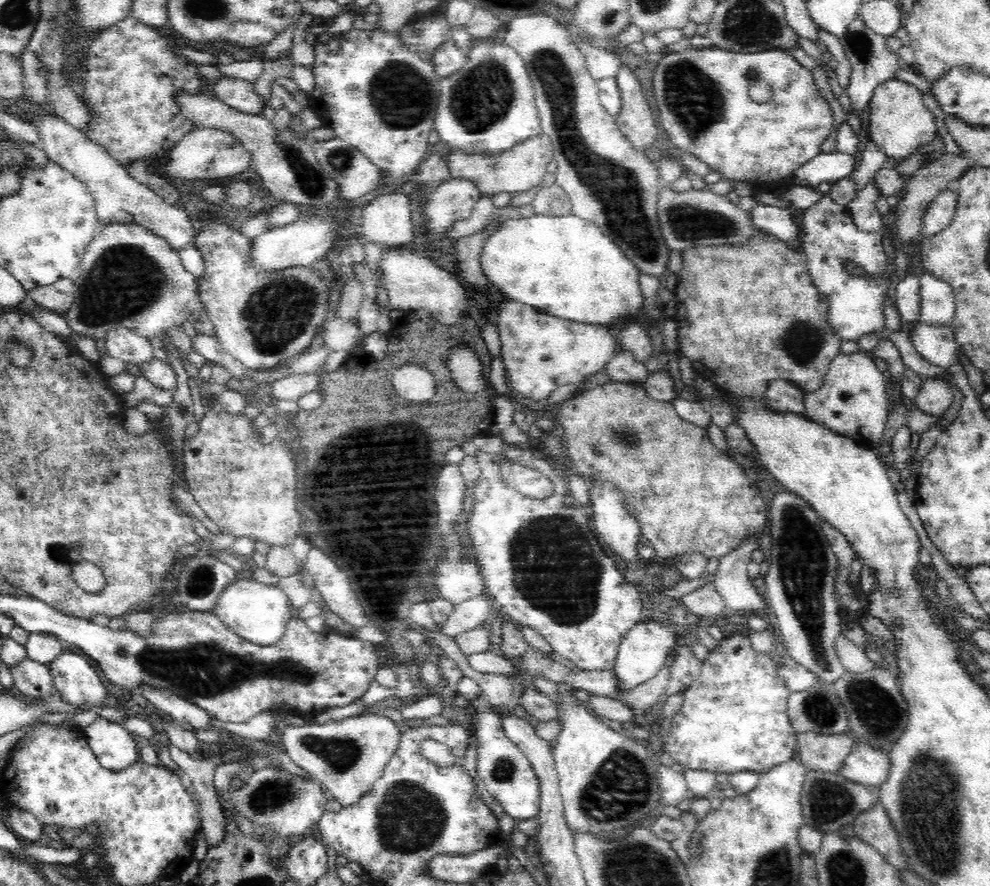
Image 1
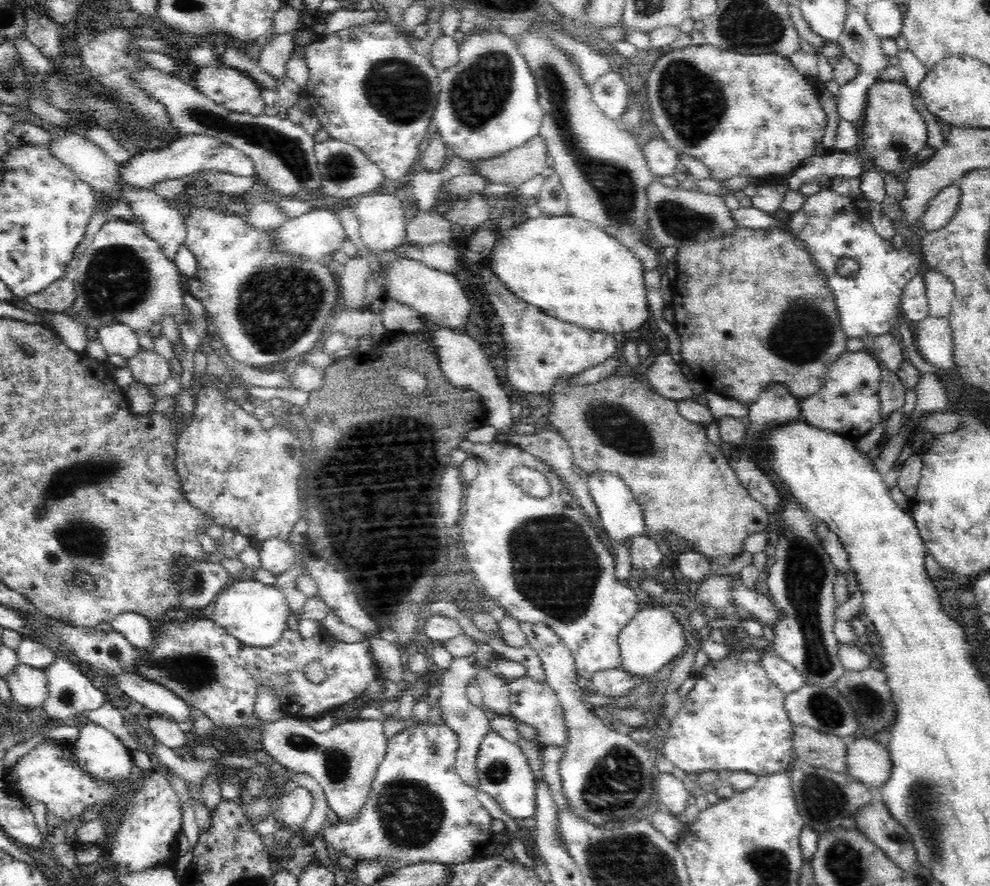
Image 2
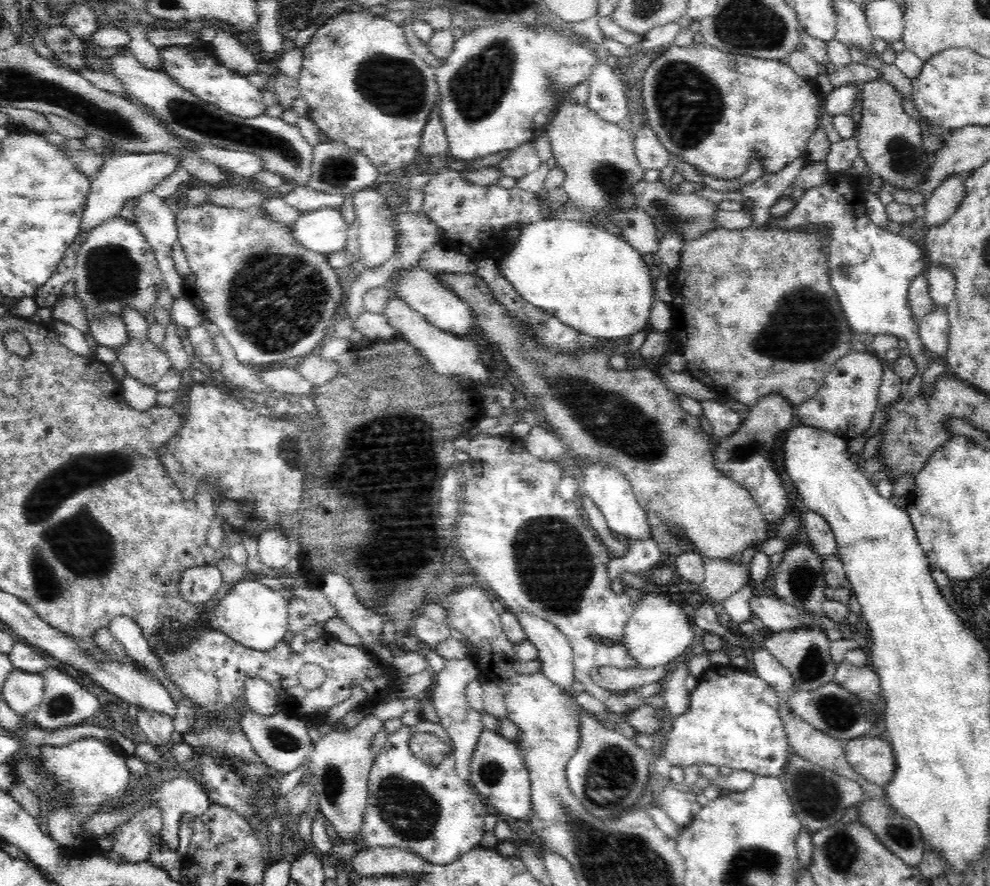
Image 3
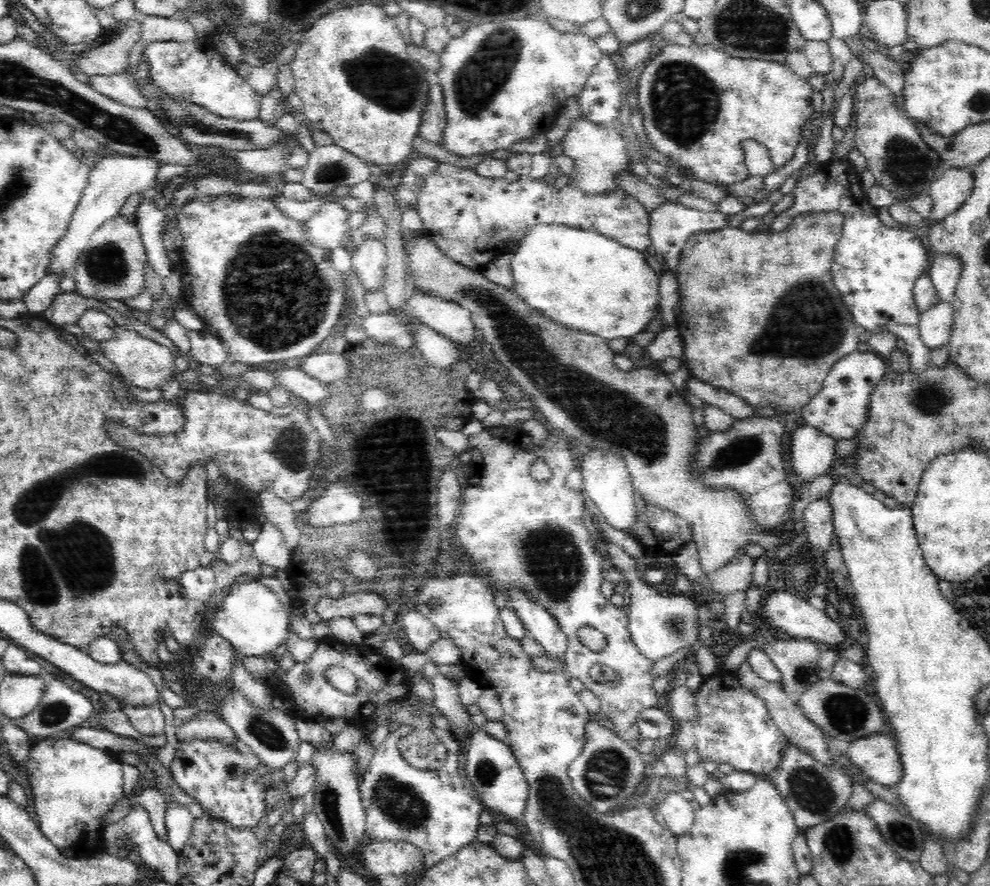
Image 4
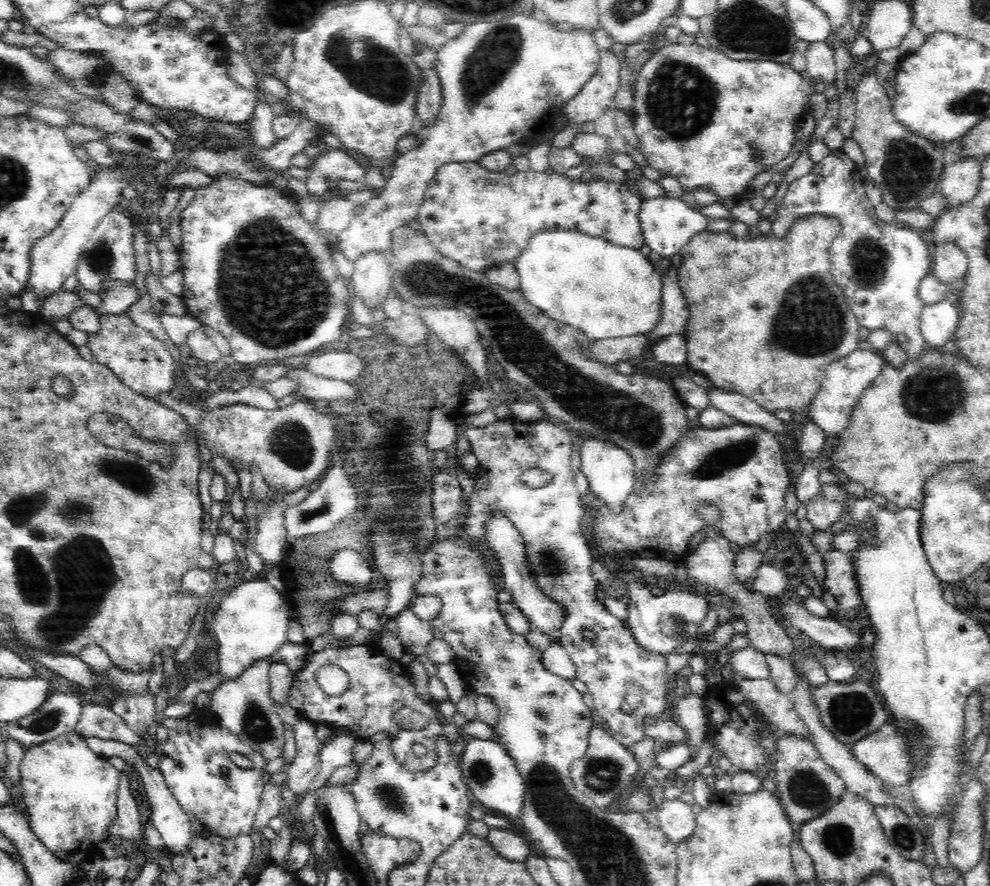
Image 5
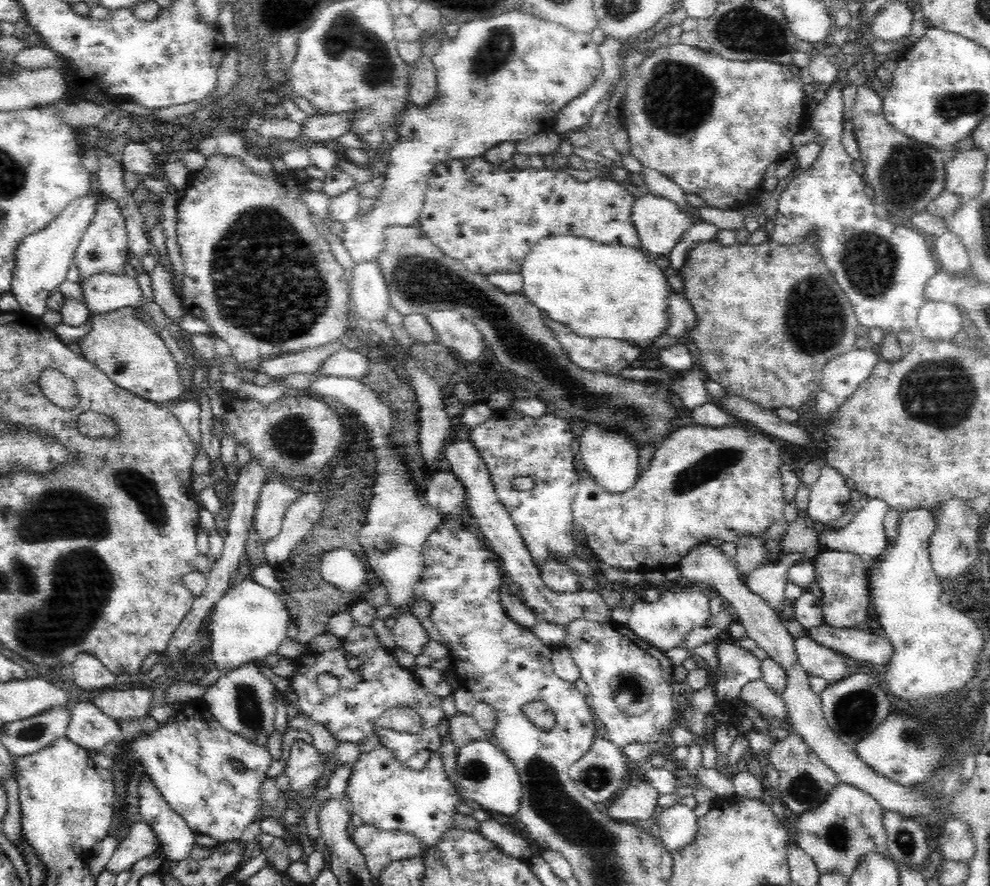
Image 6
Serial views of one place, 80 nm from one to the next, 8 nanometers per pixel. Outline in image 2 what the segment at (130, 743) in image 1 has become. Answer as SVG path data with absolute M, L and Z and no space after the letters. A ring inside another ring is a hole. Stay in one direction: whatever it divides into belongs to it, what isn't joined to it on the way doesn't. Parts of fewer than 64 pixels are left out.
M85 722L80 728L78 741L72 746L72 750L68 752L68 755L80 767L84 767L88 773L98 777L100 781L112 781L112 783L115 783L116 781L130 778L135 771L132 753L130 753L128 746L116 734L94 722Z

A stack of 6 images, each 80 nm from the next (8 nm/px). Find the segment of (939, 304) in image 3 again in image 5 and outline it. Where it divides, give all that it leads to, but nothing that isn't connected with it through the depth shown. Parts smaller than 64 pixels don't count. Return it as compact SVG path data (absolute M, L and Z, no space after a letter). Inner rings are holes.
M954 243L936 245L931 273L944 284L958 285L968 267L966 253Z

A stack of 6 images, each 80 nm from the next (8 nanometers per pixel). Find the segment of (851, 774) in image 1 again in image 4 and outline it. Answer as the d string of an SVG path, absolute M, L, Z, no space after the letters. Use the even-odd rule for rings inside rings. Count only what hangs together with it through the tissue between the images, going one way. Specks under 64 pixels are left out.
M885 729L854 740L844 755L868 779L892 787L903 777L897 746L892 734Z

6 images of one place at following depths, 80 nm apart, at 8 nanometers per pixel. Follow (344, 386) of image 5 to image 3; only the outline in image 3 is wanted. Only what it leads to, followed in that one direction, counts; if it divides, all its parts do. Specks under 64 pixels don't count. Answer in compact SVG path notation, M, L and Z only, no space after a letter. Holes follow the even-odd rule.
M293 366L260 371L257 375L276 395L299 394L310 398L317 396L316 386L302 378Z

